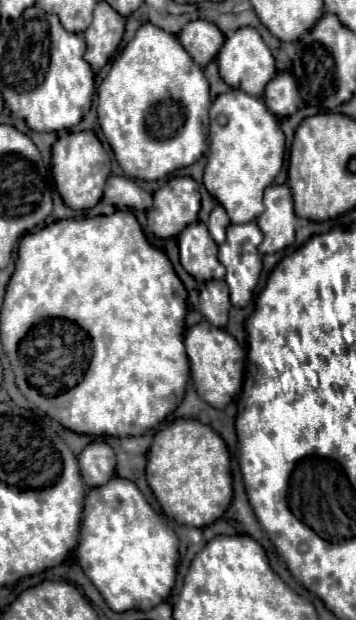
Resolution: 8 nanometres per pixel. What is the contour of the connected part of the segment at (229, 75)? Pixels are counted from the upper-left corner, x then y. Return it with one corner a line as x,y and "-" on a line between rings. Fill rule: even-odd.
238,28
234,34
230,34
224,42
224,46
218,52
218,68
220,68
220,76
222,80
232,86
238,88
250,96
262,96
262,90
266,88
266,84
270,82
270,78
274,78
276,74
276,66
274,66
274,56
270,52
270,48
264,44
262,36
254,30
254,28

